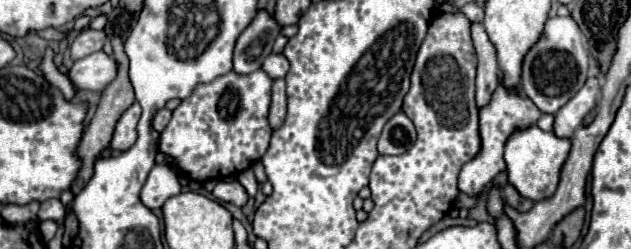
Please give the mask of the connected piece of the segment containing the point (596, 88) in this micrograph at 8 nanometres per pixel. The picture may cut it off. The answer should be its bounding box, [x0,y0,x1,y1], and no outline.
[554,77,600,139]

